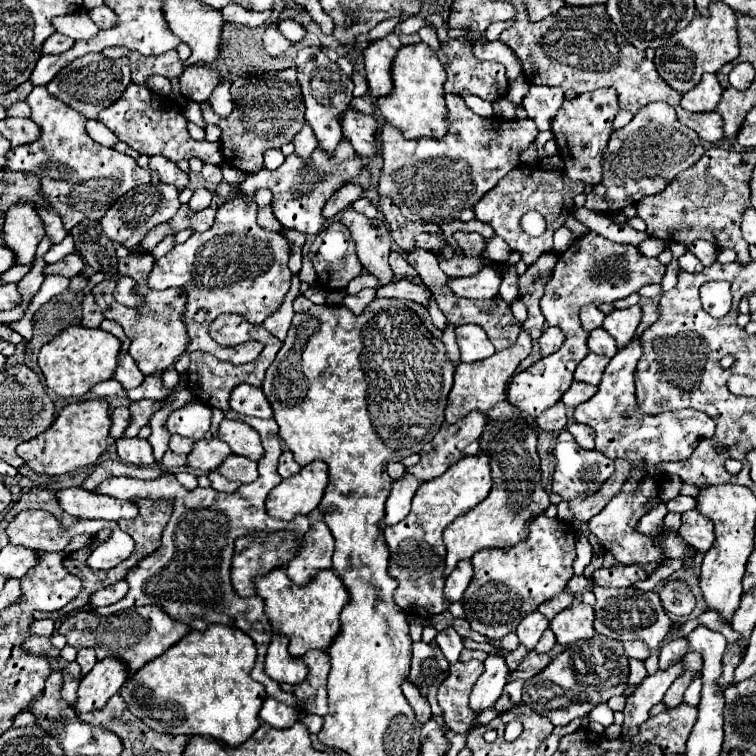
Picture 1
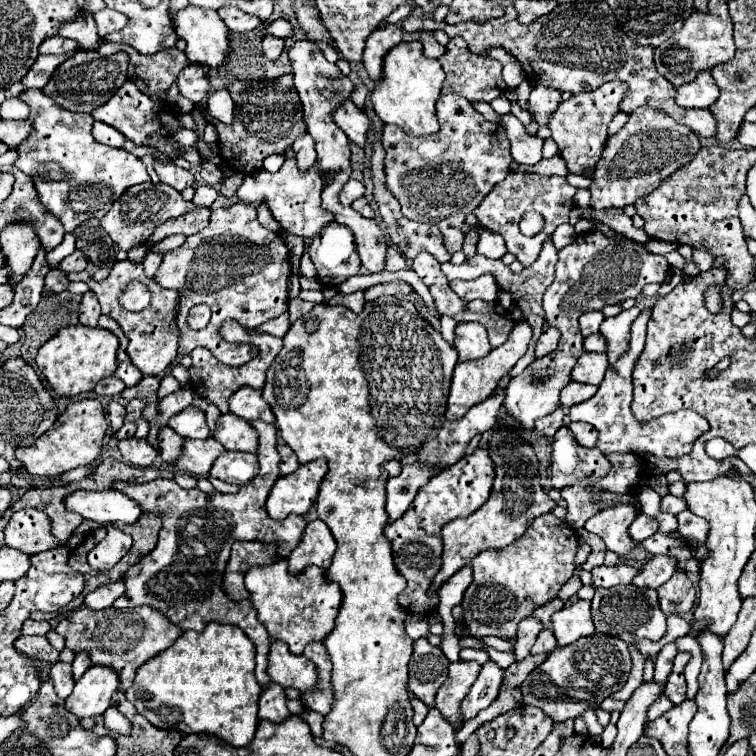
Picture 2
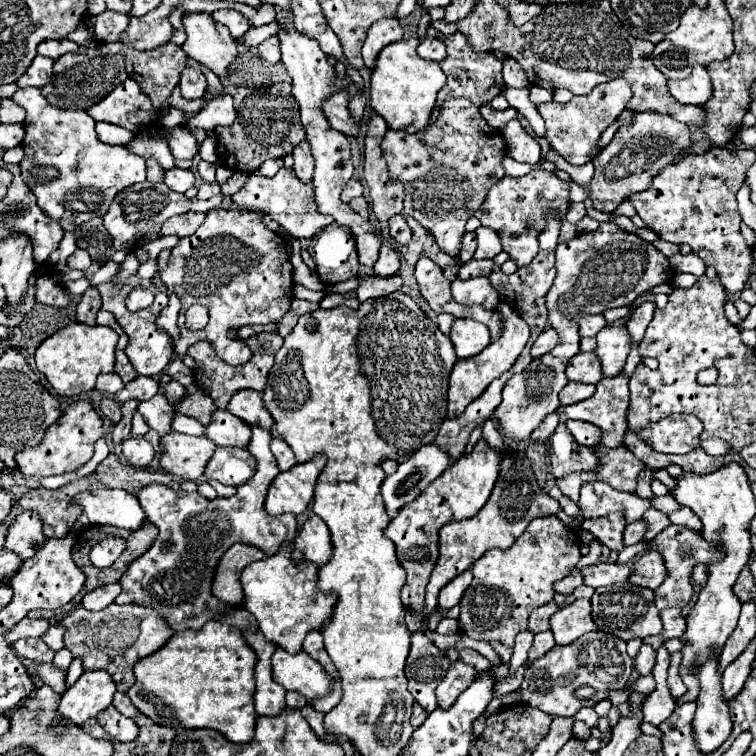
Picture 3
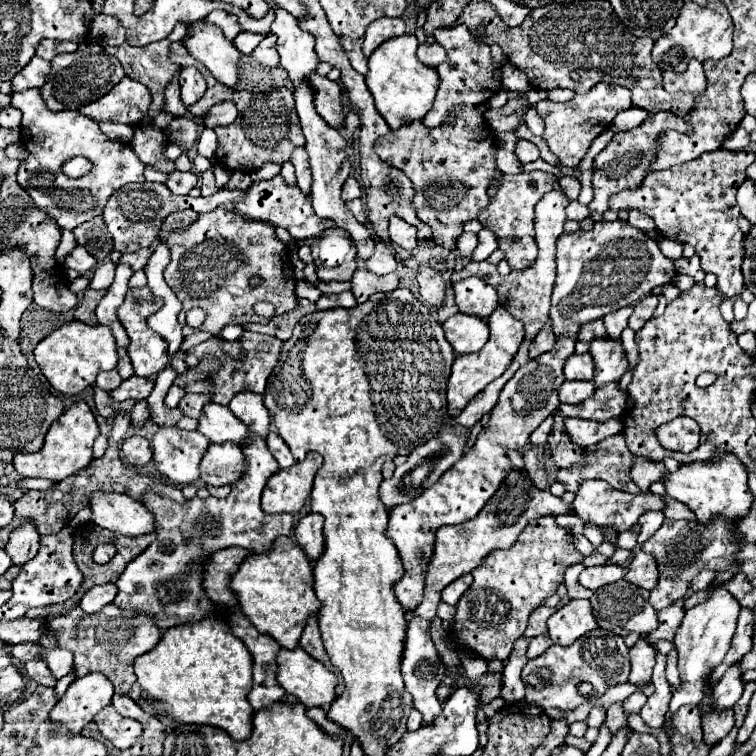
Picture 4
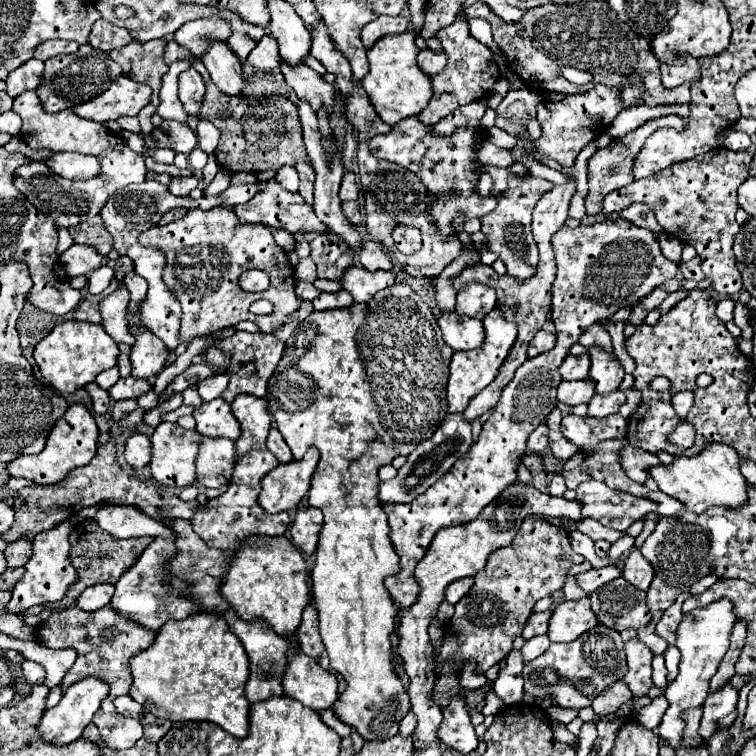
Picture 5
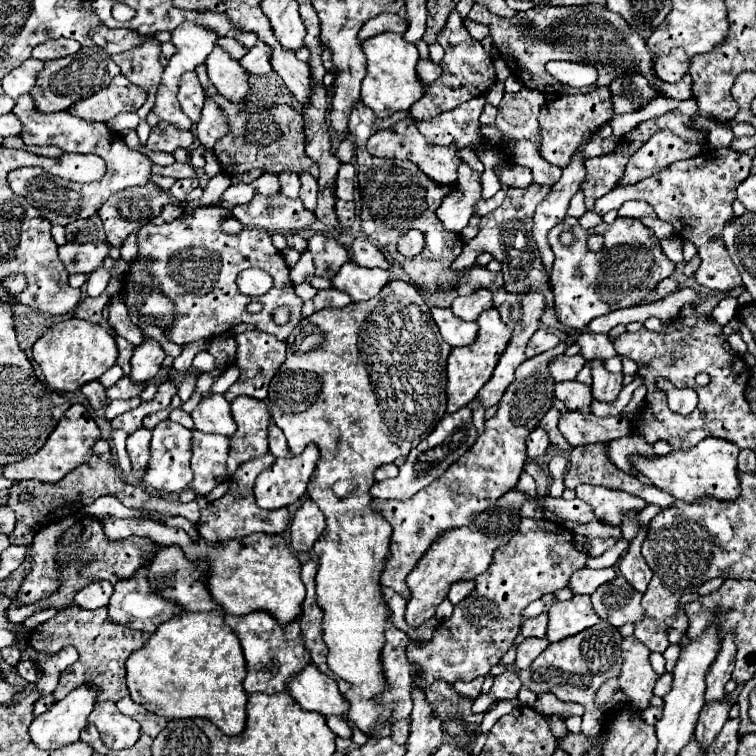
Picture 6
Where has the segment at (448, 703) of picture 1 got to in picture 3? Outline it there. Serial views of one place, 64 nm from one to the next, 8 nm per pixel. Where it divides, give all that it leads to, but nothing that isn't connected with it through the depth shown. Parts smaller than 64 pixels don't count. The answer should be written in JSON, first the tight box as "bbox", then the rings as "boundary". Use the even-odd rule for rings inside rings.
{"bbox":[436,660,476,710],"boundary":[[[462,660],[452,662],[446,672],[446,678],[436,688],[438,706],[442,710],[448,710],[456,702],[456,698],[472,684],[474,678],[476,678],[476,670],[472,664],[464,664]]]}

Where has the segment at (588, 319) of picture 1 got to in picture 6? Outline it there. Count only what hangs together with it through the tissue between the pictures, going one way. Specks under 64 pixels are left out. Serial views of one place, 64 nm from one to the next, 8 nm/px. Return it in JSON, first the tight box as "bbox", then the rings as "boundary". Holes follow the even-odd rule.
{"bbox":[578,332,617,361],"boundary":[[[584,332],[584,334],[580,334],[578,344],[582,346],[582,352],[580,352],[580,354],[582,354],[586,360],[600,358],[605,361],[617,355],[614,344],[612,344],[612,340],[610,340],[608,334]]]}

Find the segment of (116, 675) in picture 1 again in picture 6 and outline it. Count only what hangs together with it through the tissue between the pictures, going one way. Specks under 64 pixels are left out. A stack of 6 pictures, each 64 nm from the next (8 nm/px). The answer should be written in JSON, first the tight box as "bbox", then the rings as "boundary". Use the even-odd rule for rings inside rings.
{"bbox":[30,684,96,750],"boundary":[[[88,684],[76,686],[48,712],[36,716],[36,720],[30,724],[32,740],[44,750],[62,748],[80,740],[80,732],[88,724],[88,716],[96,704],[96,698],[96,688]]]}

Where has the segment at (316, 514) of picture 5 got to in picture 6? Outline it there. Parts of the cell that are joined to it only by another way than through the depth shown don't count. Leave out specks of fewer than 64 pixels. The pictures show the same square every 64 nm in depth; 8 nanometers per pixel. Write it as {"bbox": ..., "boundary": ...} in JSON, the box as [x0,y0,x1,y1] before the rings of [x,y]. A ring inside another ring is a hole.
{"bbox":[290,500,326,552],"boundary":[[[306,500],[298,508],[298,512],[294,514],[292,524],[290,524],[292,548],[296,552],[310,552],[324,528],[326,528],[324,514],[320,512],[320,508],[312,500]]]}

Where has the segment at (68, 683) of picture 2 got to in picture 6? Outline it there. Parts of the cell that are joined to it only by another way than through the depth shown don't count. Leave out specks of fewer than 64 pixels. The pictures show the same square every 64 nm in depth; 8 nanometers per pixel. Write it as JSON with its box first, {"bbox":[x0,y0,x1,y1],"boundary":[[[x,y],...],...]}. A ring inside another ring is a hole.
{"bbox":[18,660,40,684],"boundary":[[[22,660],[18,666],[18,674],[26,680],[26,682],[32,682],[36,684],[36,680],[40,678],[40,668],[34,664],[34,662],[28,662],[28,660]]]}

